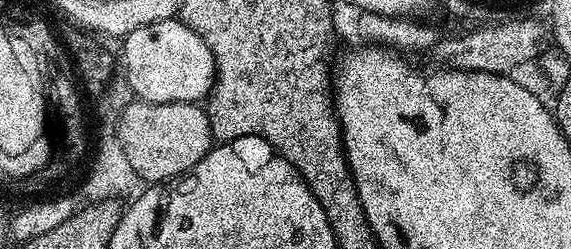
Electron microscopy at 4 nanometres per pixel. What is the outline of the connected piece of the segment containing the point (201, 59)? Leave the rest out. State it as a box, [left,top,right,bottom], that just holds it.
[120,19,214,103]

